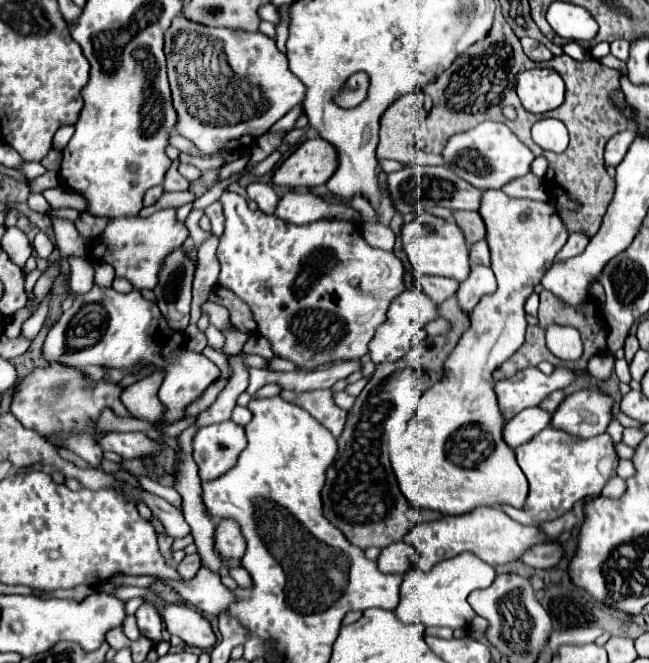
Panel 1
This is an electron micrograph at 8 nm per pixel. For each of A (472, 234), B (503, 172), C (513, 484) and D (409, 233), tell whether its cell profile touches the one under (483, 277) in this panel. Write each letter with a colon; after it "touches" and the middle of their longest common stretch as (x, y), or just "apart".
A: apart
B: apart
C: touches (487, 294)
D: touches (467, 274)

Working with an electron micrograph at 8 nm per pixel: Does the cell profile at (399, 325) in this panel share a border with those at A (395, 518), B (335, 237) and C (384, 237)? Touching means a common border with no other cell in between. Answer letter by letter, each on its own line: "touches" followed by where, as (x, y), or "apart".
A: touches (384, 361)
B: touches (383, 321)
C: apart

